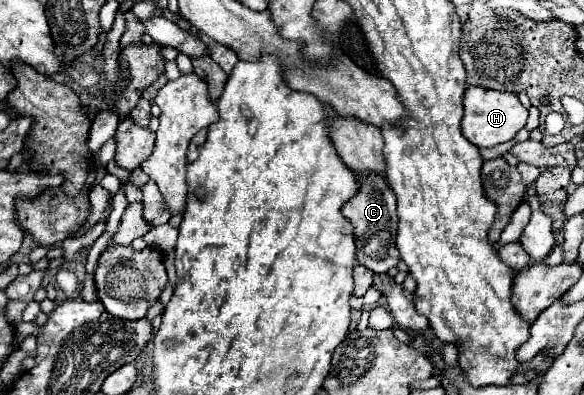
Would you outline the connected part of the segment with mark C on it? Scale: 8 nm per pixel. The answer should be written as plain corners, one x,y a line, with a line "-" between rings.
361,175
359,181
359,193
351,201
347,201
341,209
341,213
353,223
355,227
355,243
357,243
357,261
371,269
375,275
387,273
389,269
397,267
399,263
399,251
395,245
395,233
397,233
397,203
395,193
383,179
383,175

